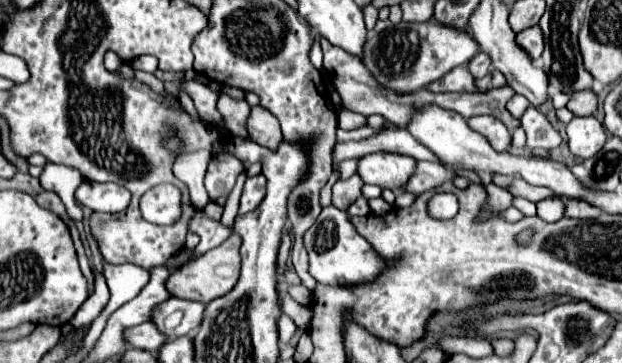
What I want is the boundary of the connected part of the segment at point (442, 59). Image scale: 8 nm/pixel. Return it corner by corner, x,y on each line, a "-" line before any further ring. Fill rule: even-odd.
401,21
399,25
391,25
383,33
371,33
367,37
361,61
367,67
367,71
373,73
373,79
377,79
377,83
381,83
383,87
389,87
391,91
397,91
397,93
415,93
415,91
427,87
429,83
441,79
443,75
447,75
451,69
469,63
475,53
477,53
477,43
465,31
457,31
457,29
439,25
435,21
427,21
427,23

